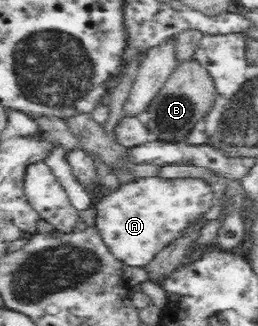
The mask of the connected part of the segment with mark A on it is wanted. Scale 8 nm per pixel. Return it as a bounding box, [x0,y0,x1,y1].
[97,176,216,267]

